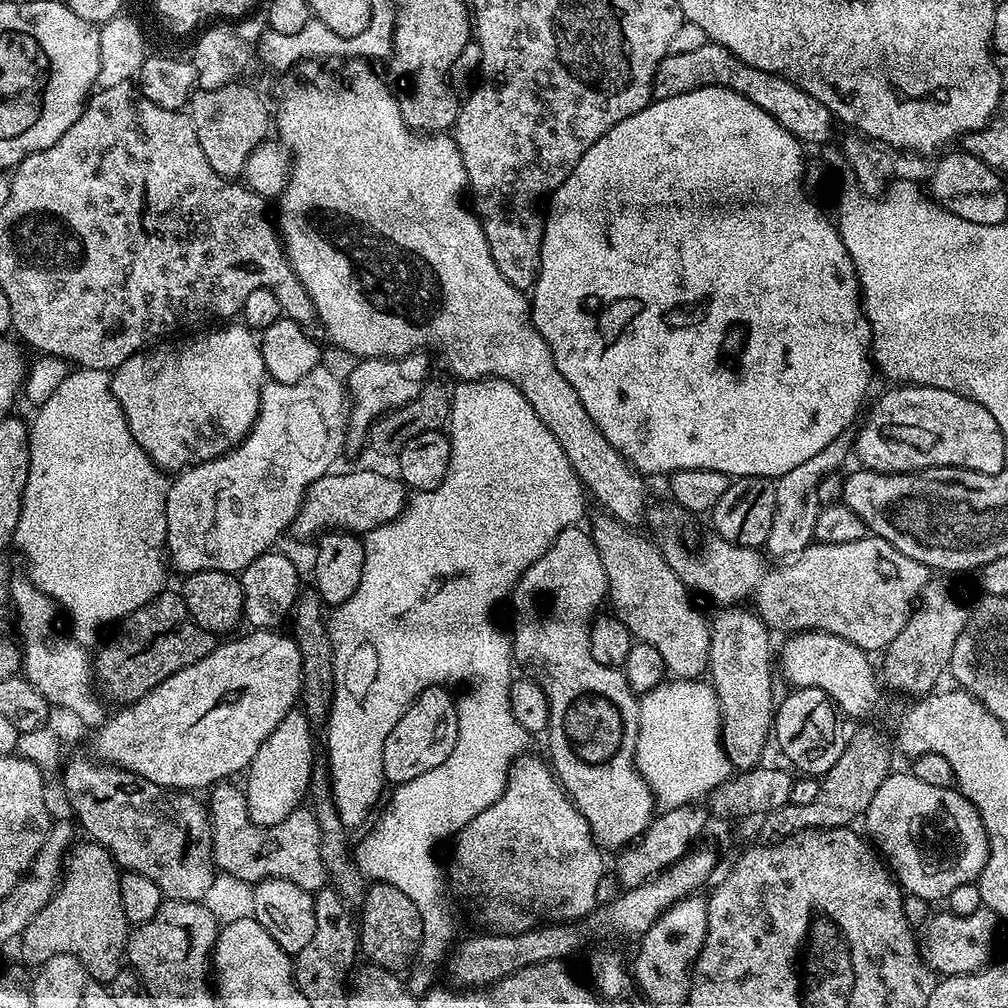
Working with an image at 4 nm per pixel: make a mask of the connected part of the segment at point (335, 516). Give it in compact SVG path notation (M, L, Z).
M368 468L362 469L361 472L336 475L329 474L318 478L318 482L308 487L308 494L292 523L291 535L316 538L329 530L367 534L397 520L410 499L409 489L404 481L395 475L383 476L382 473L371 472Z

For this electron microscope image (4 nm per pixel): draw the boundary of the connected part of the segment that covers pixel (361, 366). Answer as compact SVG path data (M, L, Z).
M423 351L411 352L403 358L385 358L370 356L355 361L352 377L347 377L346 388L350 393L350 423L346 437L346 448L350 453L365 447L368 429L378 417L395 408L406 406L425 386L428 376L428 360Z

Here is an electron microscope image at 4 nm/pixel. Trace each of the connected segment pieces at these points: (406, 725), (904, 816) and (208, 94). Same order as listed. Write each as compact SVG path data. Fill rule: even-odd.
M443 686L427 688L398 718L386 746L382 746L382 770L389 785L397 786L442 766L458 738L458 714L453 693Z
M893 771L878 786L878 794L862 814L862 824L868 827L867 835L886 861L893 877L909 896L917 896L929 902L944 900L951 892L979 881L988 861L988 831L980 821L978 810L955 787L942 788L914 778L911 771Z
M244 82L228 84L218 90L199 89L192 94L190 115L199 145L218 174L224 179L237 179L245 168L246 158L261 141L267 139L272 116L261 94ZM269 128L269 132L268 132Z

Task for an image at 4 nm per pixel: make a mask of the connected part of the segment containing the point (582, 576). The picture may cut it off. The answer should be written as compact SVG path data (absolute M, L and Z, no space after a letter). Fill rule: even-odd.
M577 526L562 530L551 550L542 554L542 558L531 564L516 581L510 593L510 605L516 611L516 633L513 631L510 636L512 655L515 663L528 671L525 673L536 681L548 699L547 759L557 780L573 806L584 816L601 849L623 850L629 844L635 844L651 824L654 797L652 787L636 768L641 705L638 694L621 669L602 666L602 662L594 662L594 654L590 654L590 626L601 611L600 603L605 603L608 579L591 535L582 529ZM571 560L584 564L577 576L568 573ZM568 587L572 587L572 592L564 592Z

